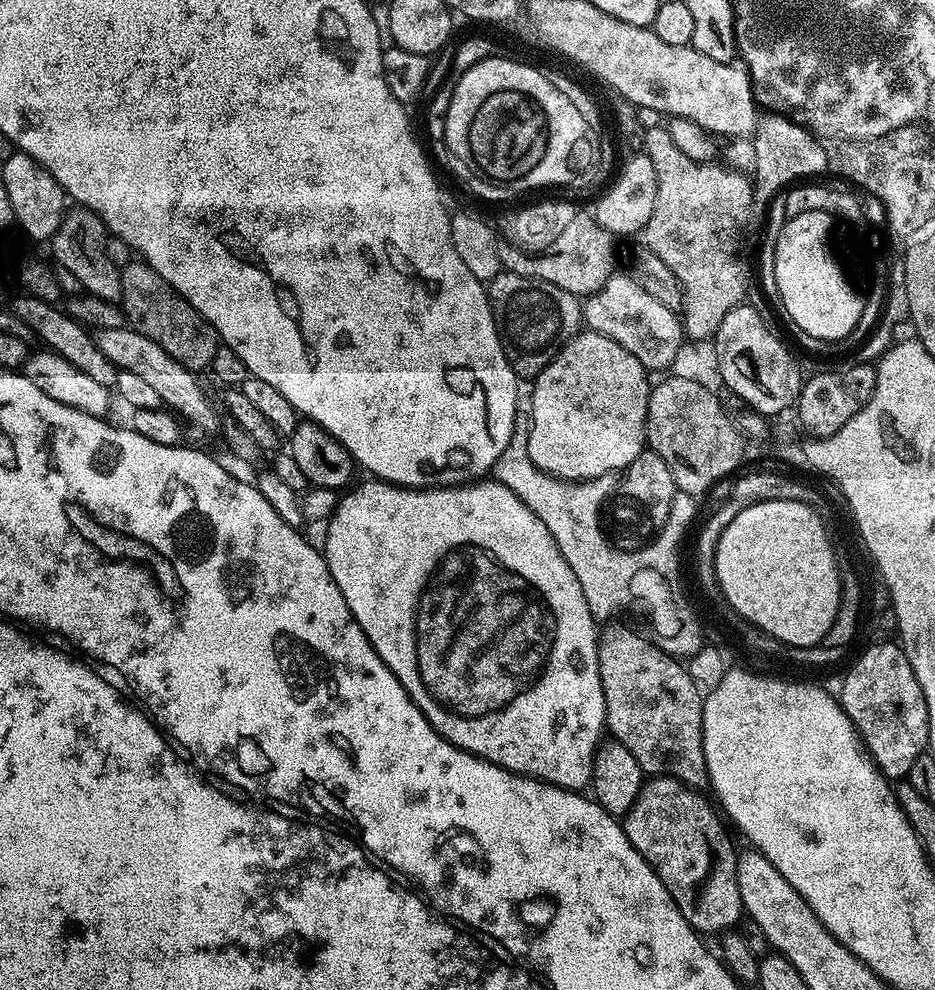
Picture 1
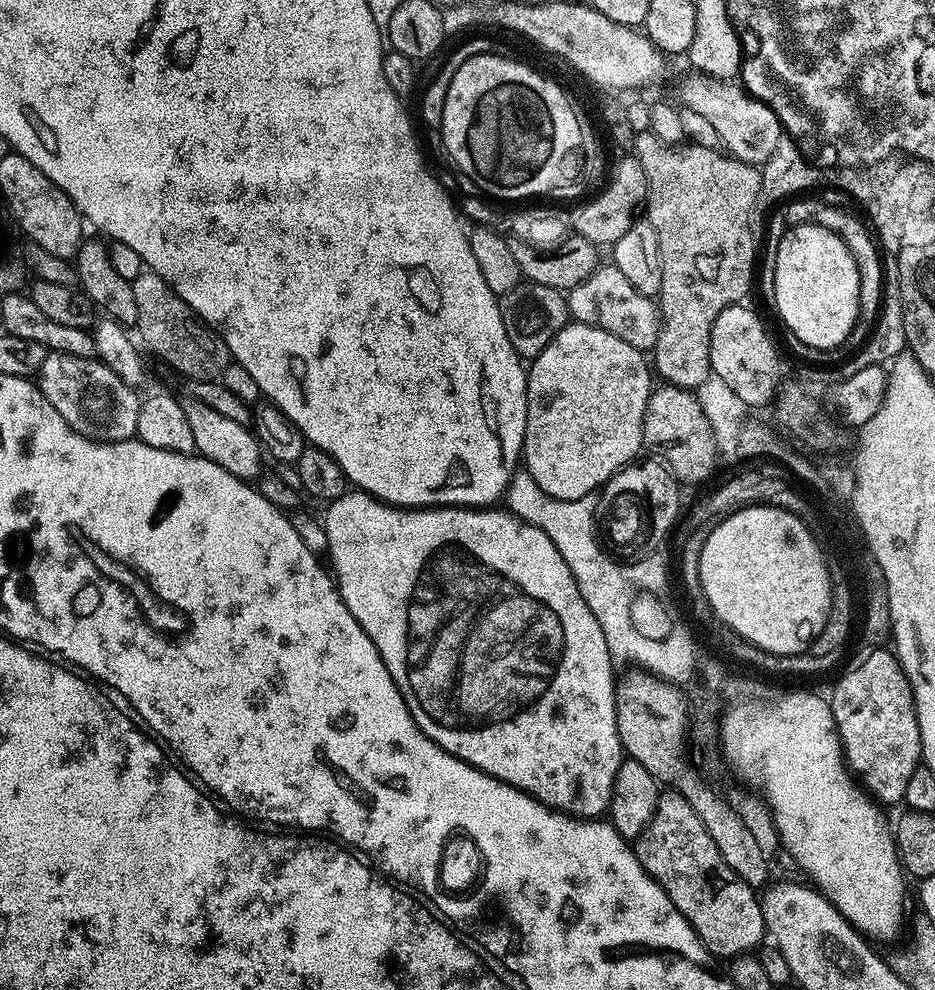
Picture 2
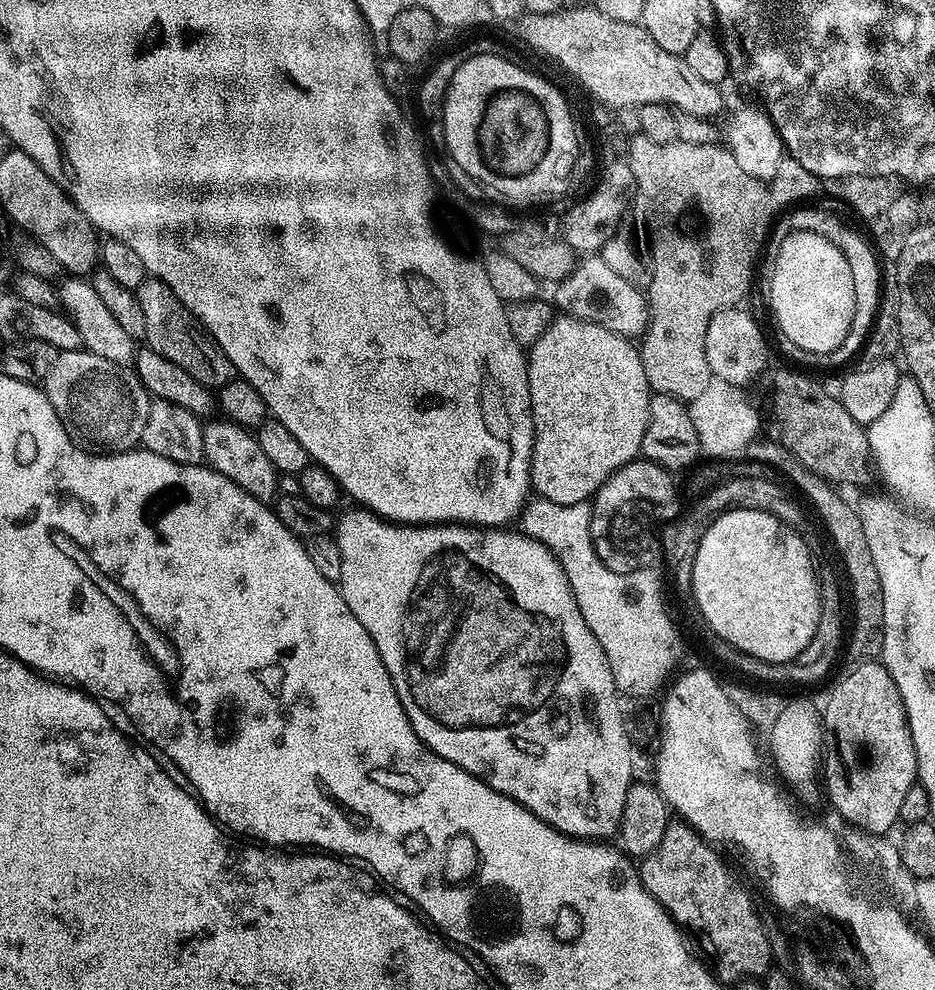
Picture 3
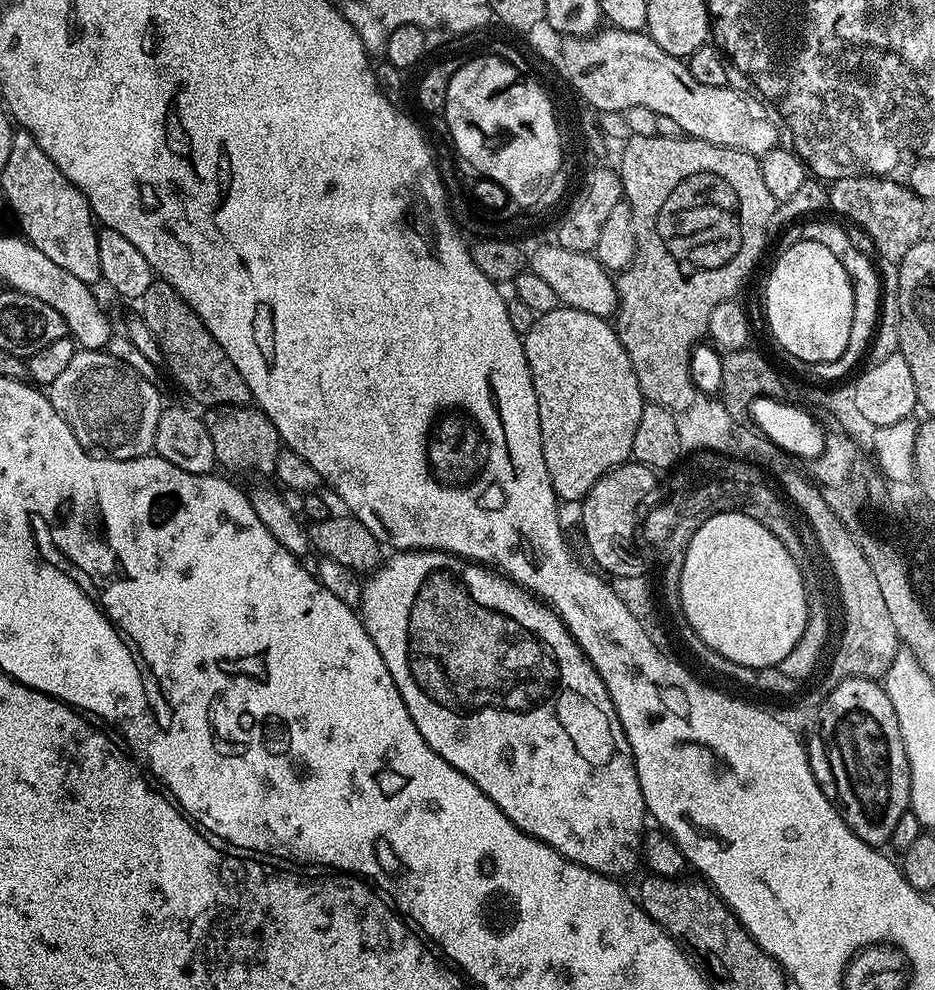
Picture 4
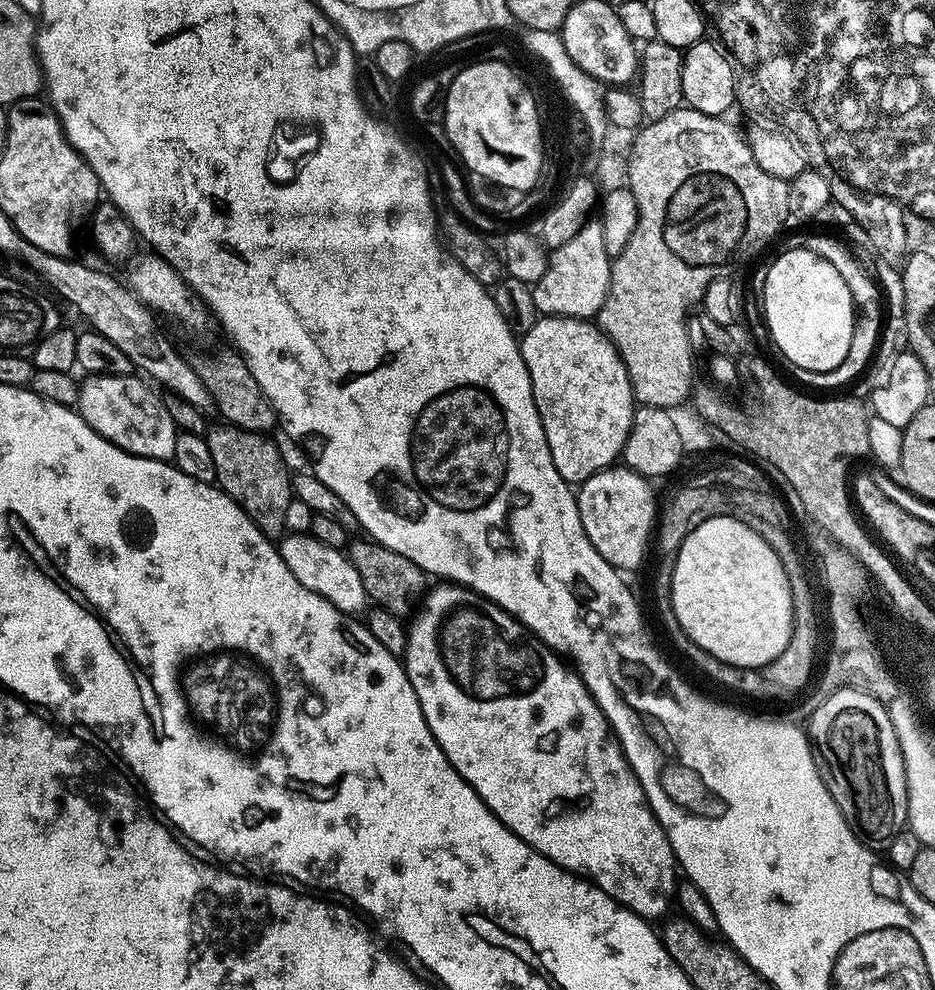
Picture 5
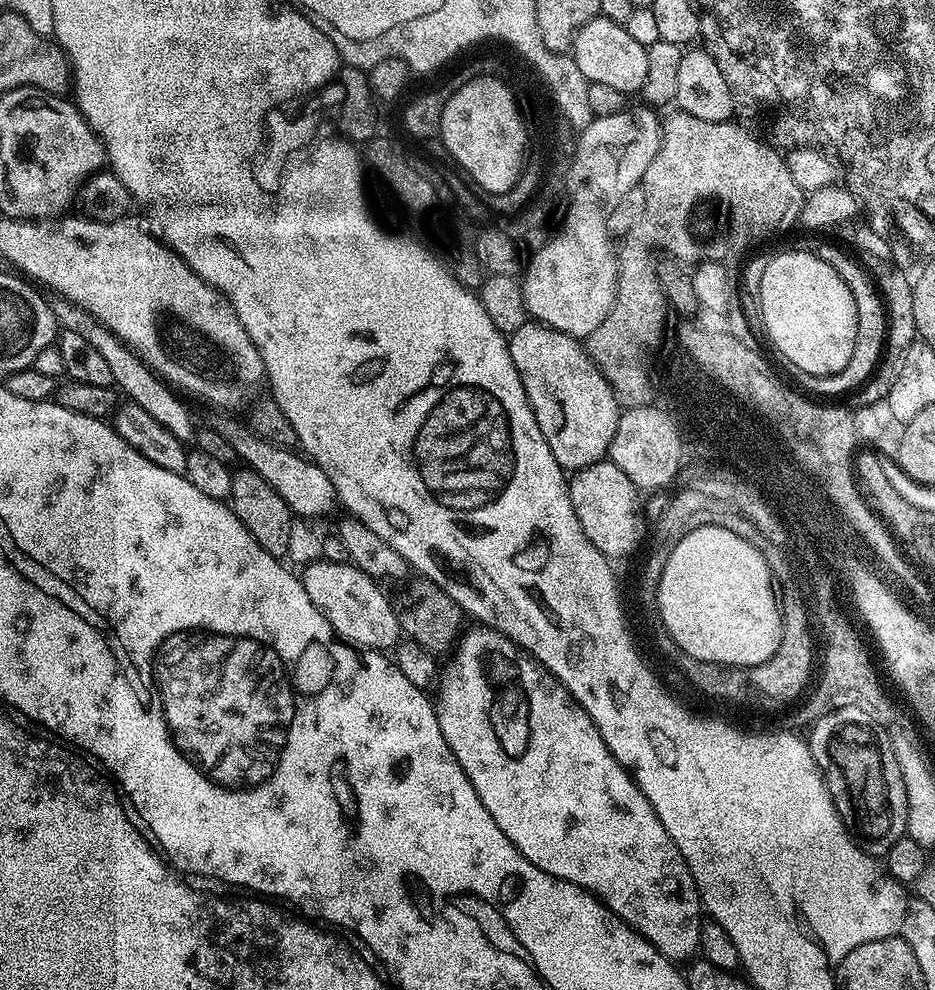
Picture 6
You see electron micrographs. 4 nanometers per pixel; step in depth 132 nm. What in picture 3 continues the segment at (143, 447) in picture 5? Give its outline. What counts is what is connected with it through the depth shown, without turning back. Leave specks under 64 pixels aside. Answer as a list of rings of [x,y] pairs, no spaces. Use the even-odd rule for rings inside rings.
[[[87,350],[61,352],[54,366],[50,366],[42,390],[79,447],[111,454],[131,452],[140,444],[152,400],[131,367],[115,364]]]

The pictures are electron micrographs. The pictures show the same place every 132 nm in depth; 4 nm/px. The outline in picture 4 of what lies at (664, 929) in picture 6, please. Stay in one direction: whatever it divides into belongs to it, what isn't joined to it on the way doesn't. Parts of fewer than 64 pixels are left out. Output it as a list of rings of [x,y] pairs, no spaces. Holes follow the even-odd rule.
[[[422,548],[400,550],[392,555],[396,556],[389,560],[387,557],[363,581],[358,615],[363,620],[364,629],[370,634],[374,646],[378,646],[378,654],[382,654],[382,662],[386,662],[386,670],[390,670],[390,678],[394,678],[394,686],[398,686],[398,694],[402,694],[402,702],[406,702],[406,710],[410,710],[410,718],[414,718],[414,726],[418,726],[422,738],[426,738],[428,745],[443,760],[450,762],[450,766],[474,781],[496,803],[498,810],[502,810],[502,814],[506,814],[506,818],[514,822],[514,826],[518,826],[535,840],[549,844],[566,859],[589,868],[591,872],[613,878],[625,878],[636,867],[640,868],[642,841],[646,835],[646,809],[630,742],[622,730],[622,722],[614,710],[614,702],[598,670],[594,670],[578,642],[574,642],[568,628],[560,621],[560,615],[507,576],[485,565],[473,564],[471,560],[452,556],[449,552],[434,552],[431,548]]]

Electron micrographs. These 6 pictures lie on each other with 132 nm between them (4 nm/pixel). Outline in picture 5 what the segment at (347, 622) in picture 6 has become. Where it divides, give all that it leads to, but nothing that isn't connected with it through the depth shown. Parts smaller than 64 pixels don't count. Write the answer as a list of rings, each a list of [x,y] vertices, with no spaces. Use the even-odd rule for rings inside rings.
[[[303,532],[285,535],[279,541],[278,547],[282,562],[290,566],[290,574],[294,574],[294,578],[298,578],[302,586],[314,590],[314,594],[326,598],[339,612],[356,614],[360,607],[365,607],[366,597],[362,580],[358,578],[358,572],[354,570],[341,549],[326,546],[326,542],[318,542],[318,538]]]

